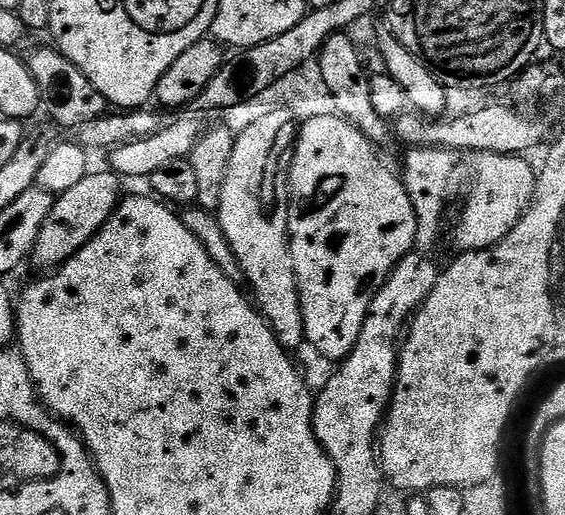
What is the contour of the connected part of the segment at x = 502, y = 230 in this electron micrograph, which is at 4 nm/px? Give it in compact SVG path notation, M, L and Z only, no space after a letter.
M413 146L405 156L403 179L405 189L415 206L416 242L414 247L429 254L441 236L441 215L445 212L445 199L457 188L457 167L462 164L465 172L473 176L469 193L465 196L465 209L457 224L453 240L461 252L474 252L490 248L500 242L516 224L523 211L517 205L517 191L525 184L525 176L532 177L534 165L529 165L524 155L504 156L498 152L454 152L451 148Z

